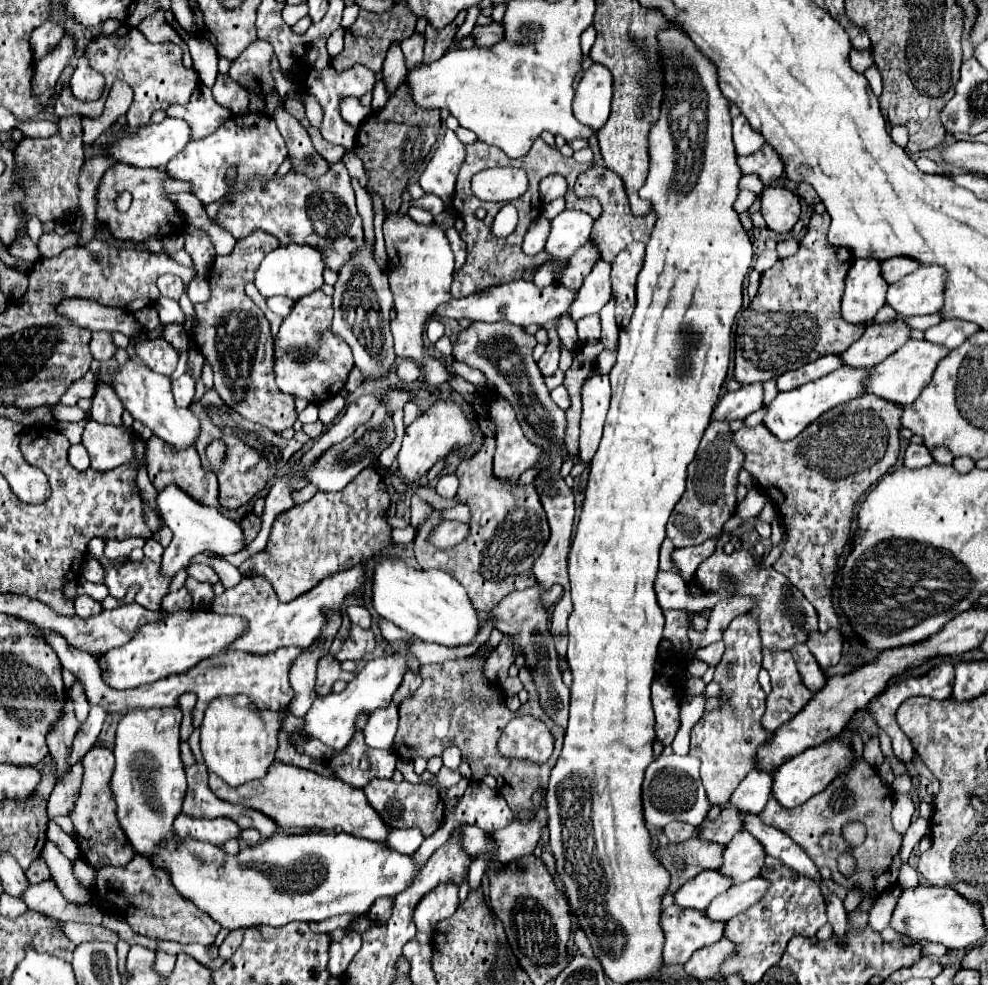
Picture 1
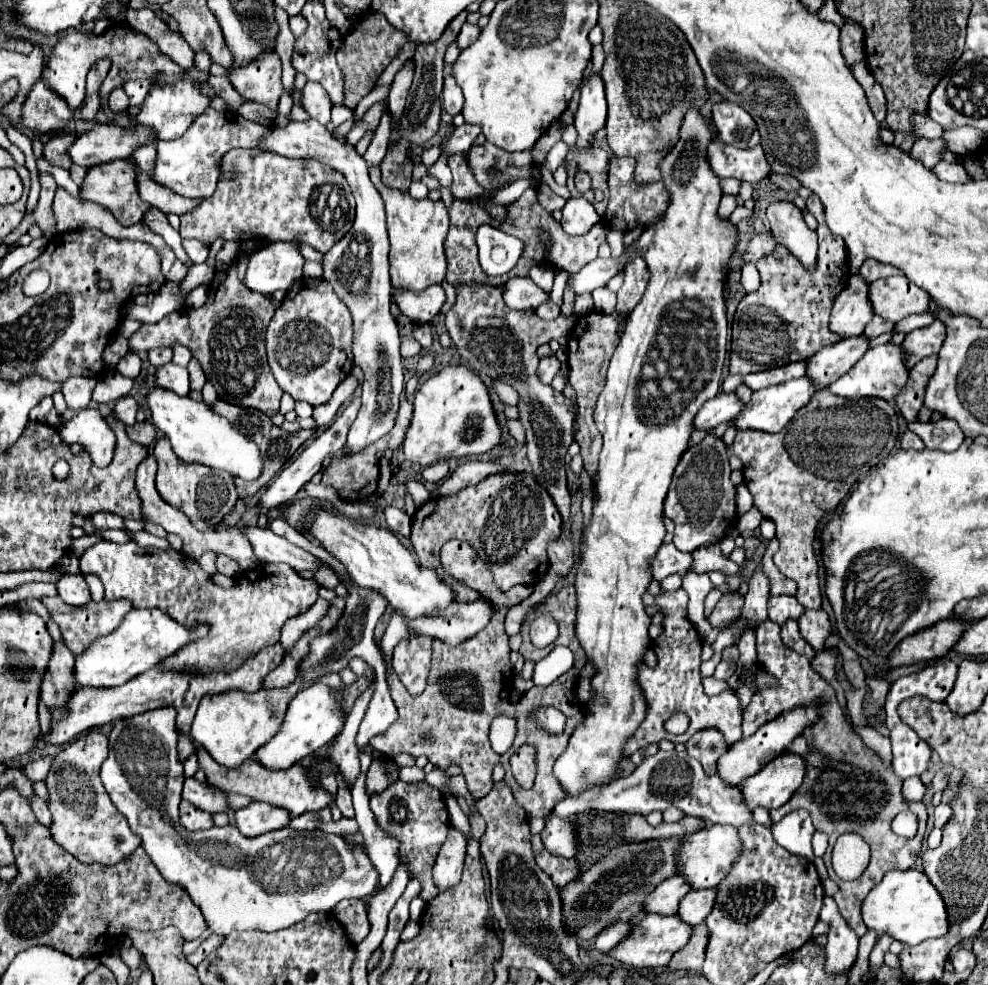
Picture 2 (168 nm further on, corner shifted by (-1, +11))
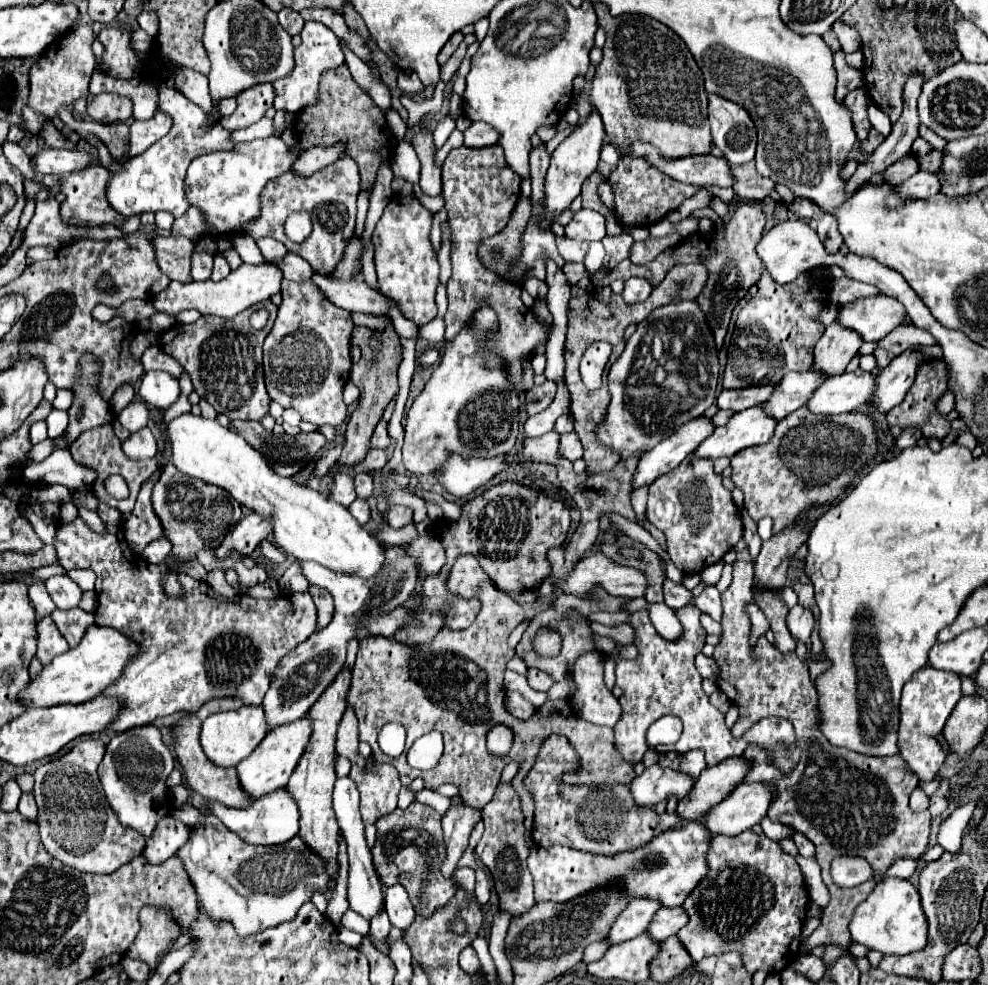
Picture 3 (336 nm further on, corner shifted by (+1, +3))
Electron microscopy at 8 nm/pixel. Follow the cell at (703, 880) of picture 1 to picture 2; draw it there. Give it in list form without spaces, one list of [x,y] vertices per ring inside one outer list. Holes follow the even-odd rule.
[[[672,876],[664,880],[646,900],[644,908],[648,912],[660,912],[660,914],[676,914],[680,908],[680,900],[692,890],[692,886],[686,882],[684,876]]]

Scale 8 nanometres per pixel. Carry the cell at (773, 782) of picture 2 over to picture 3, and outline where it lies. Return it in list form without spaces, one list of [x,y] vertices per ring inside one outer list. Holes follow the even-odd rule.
[[[740,784],[706,814],[704,826],[712,836],[738,836],[766,816],[770,800],[774,792],[766,784]]]

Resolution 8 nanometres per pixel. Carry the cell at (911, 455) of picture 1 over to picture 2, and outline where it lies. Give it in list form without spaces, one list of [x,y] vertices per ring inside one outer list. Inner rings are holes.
[[[906,430],[906,434],[902,436],[902,448],[904,450],[924,450],[924,442],[910,430]]]

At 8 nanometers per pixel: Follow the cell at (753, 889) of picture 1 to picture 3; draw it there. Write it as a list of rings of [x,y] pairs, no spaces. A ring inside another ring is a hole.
[[[660,908],[652,922],[650,922],[650,928],[646,930],[646,934],[656,940],[656,942],[662,942],[666,940],[668,936],[674,936],[678,932],[678,928],[682,928],[686,924],[686,912],[682,912],[682,908]]]

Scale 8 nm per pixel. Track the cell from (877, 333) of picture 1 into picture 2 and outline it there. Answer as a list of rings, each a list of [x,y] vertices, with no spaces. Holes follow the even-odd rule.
[[[866,334],[850,336],[846,340],[840,340],[828,348],[822,348],[808,360],[808,374],[812,374],[812,380],[816,380],[816,386],[828,386],[836,378],[844,376],[870,348],[870,338]]]

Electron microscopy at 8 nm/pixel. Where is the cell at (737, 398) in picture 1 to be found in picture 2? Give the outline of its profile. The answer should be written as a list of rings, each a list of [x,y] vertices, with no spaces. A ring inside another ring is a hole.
[[[720,392],[696,414],[696,430],[712,430],[722,422],[730,422],[744,410],[744,406],[746,404],[736,396],[736,392]]]

